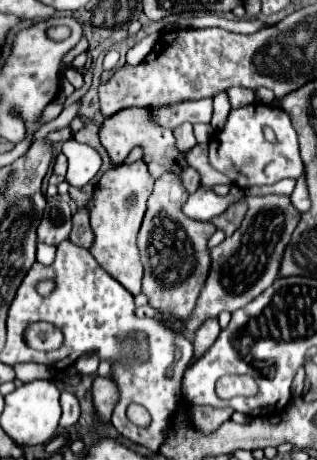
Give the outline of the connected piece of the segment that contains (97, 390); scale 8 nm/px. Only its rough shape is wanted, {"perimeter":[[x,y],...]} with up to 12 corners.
{"perimeter":[[111,377],[93,379],[93,405],[111,419],[119,393]]}

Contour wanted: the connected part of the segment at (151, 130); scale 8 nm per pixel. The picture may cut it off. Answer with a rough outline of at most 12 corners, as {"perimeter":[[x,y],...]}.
{"perimeter":[[127,107],[105,119],[101,143],[115,167],[141,145],[157,179],[177,171],[193,194],[199,173],[151,111]]}

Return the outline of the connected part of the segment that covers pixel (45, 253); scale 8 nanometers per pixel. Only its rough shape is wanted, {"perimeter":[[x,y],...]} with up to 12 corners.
{"perimeter":[[39,243],[37,261],[51,265],[55,247]]}

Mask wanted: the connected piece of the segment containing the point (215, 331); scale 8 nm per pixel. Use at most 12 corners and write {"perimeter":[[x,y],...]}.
{"perimeter":[[207,321],[195,333],[195,357],[201,357],[219,335],[219,323]]}

